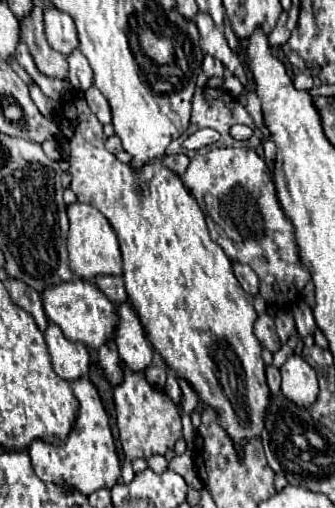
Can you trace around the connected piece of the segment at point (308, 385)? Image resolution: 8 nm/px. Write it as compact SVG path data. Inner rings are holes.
M289 356L281 366L281 392L297 406L311 408L319 396L317 374L301 356Z

